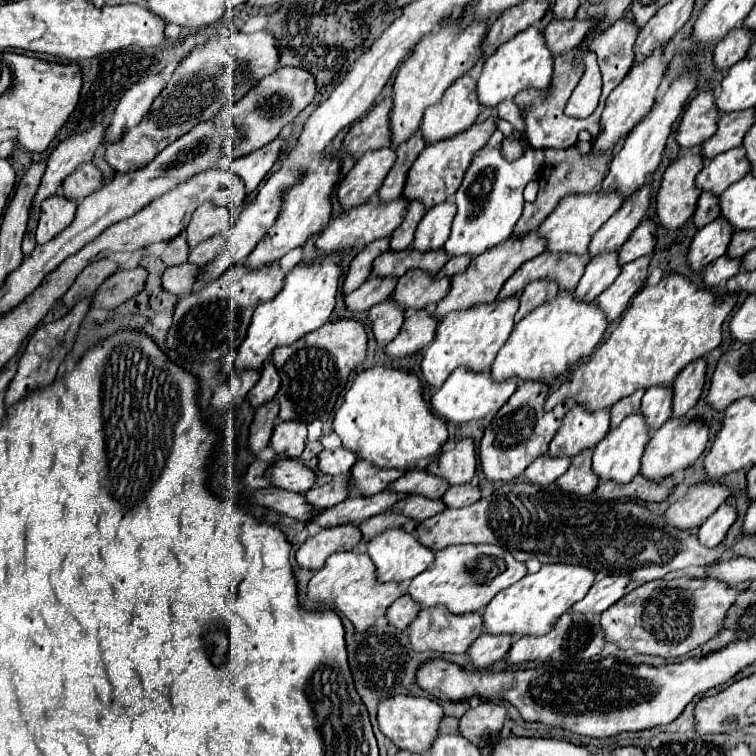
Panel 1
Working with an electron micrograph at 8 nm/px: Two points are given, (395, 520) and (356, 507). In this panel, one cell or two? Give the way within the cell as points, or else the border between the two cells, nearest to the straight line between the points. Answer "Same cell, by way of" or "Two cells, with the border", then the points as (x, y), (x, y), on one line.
Two cells, with the border (358, 525), (361, 524), (361, 522), (364, 522), (365, 520), (371, 518), (371, 516), (376, 516), (377, 514), (382, 514), (383, 512), (390, 511)

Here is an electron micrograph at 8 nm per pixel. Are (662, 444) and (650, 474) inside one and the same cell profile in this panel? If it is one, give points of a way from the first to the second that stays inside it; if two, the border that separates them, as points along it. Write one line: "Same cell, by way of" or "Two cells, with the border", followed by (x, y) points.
Same cell, by way of (653, 457)

